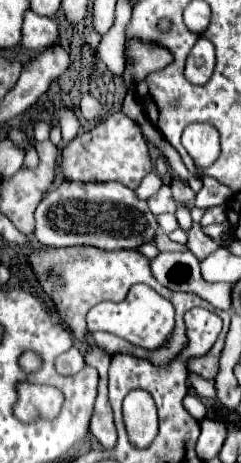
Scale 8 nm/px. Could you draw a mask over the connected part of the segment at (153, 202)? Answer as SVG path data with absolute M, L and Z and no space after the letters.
M161 186L161 190L157 192L157 194L153 194L149 200L147 200L147 204L149 204L149 208L151 208L151 212L157 216L157 214L165 214L165 212L175 212L175 208L177 208L177 204L175 204L175 200L173 200L173 196L171 196L171 188L169 186Z

